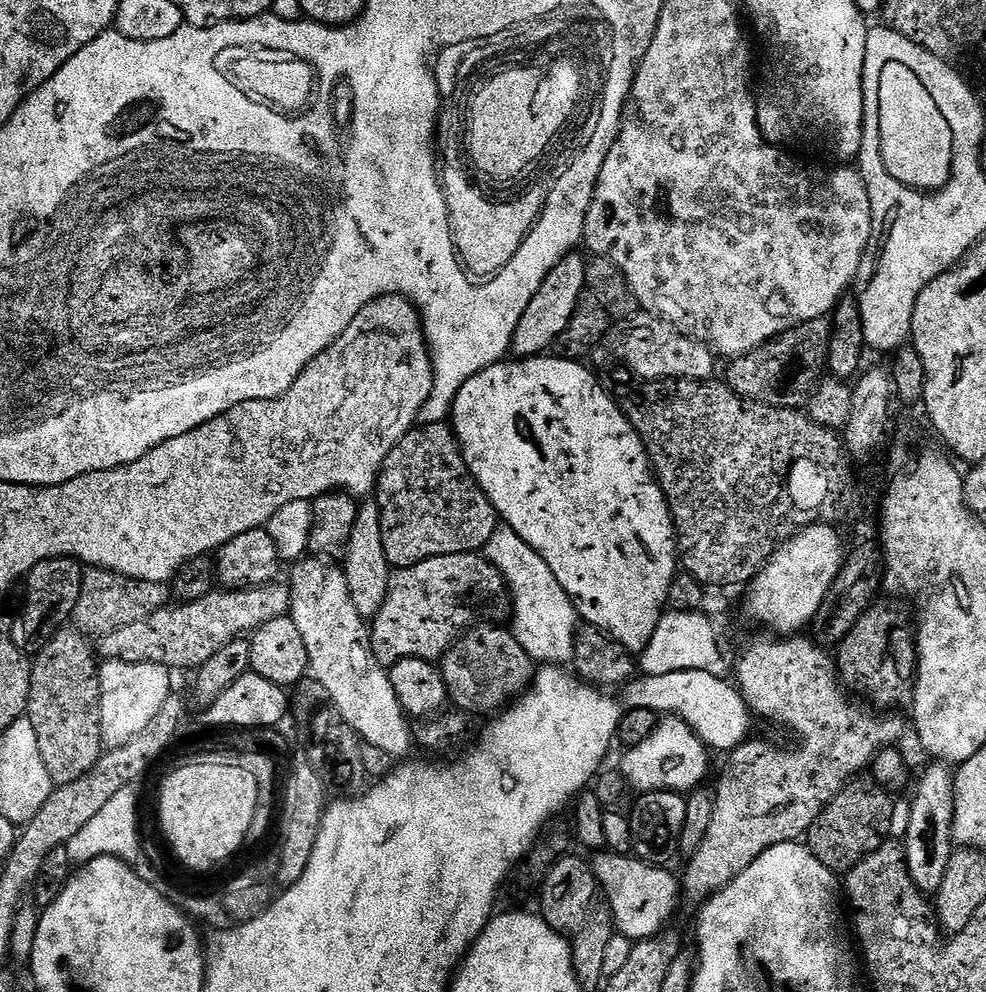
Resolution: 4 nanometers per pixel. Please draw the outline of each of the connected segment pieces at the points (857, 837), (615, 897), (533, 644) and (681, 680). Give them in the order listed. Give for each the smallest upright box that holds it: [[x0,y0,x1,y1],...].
[[806,740,934,876],[590,854,678,942],[486,526,578,666],[622,670,750,754]]

